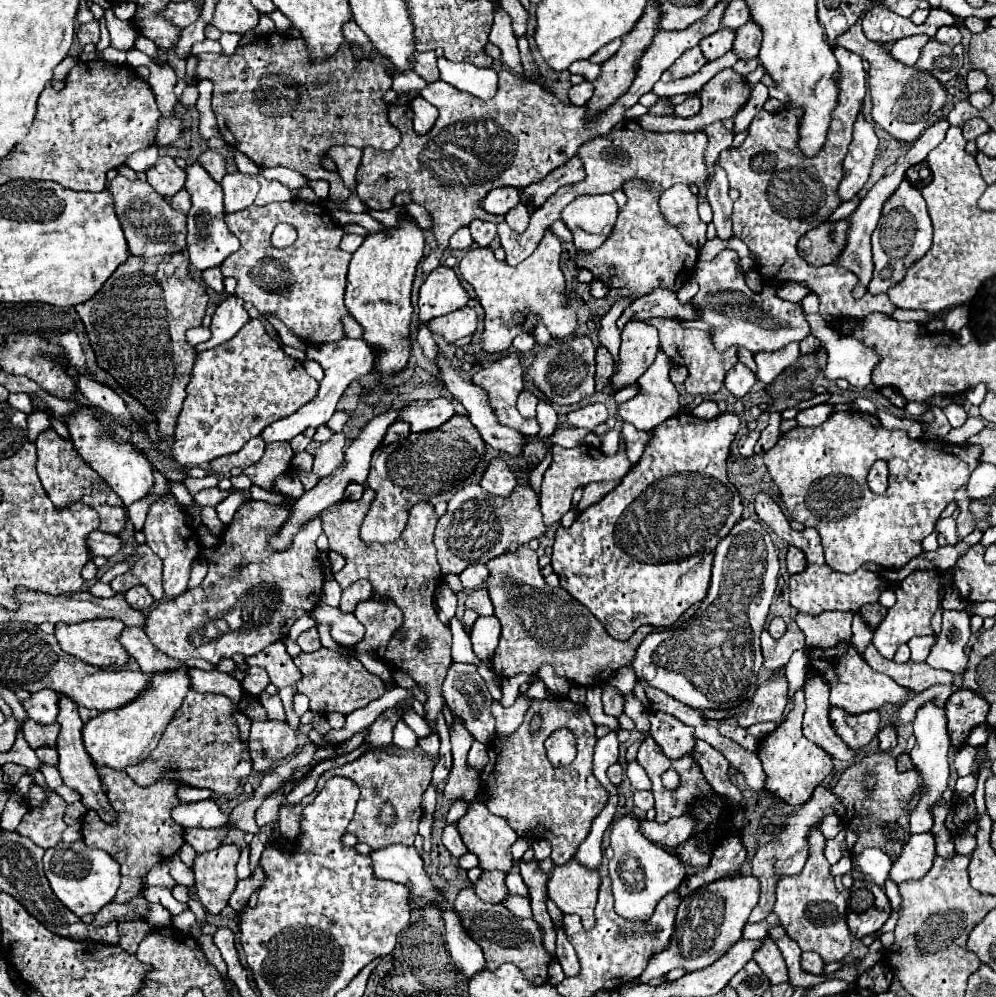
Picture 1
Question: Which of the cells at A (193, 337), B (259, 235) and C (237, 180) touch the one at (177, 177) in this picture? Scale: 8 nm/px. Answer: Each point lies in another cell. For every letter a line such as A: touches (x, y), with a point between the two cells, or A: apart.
A: apart
B: apart
C: apart

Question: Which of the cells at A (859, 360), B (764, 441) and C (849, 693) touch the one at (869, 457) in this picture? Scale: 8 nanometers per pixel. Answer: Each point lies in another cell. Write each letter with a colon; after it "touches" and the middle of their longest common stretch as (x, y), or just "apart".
A: apart
B: touches (774, 445)
C: apart

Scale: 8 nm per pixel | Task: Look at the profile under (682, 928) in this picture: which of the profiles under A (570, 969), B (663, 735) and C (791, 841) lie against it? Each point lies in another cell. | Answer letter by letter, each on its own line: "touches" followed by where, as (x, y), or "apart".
A: apart
B: apart
C: touches (759, 895)

